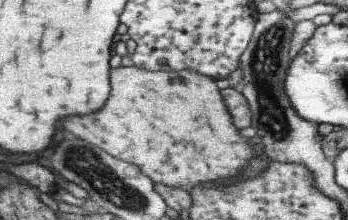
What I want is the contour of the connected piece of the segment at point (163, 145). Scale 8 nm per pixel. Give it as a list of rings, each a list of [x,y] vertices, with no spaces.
[[[135,66],[112,69],[112,93],[100,111],[62,117],[60,121],[64,130],[72,133],[70,136],[93,143],[116,159],[136,164],[152,183],[188,190],[205,181],[236,177],[250,157],[258,156],[248,139],[241,137],[232,124],[216,80],[194,71],[146,71]]]

